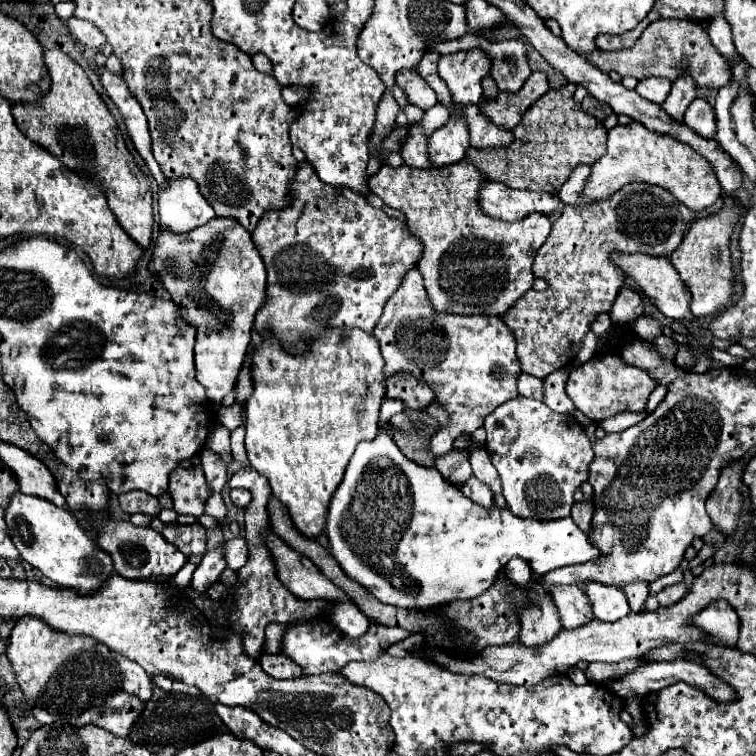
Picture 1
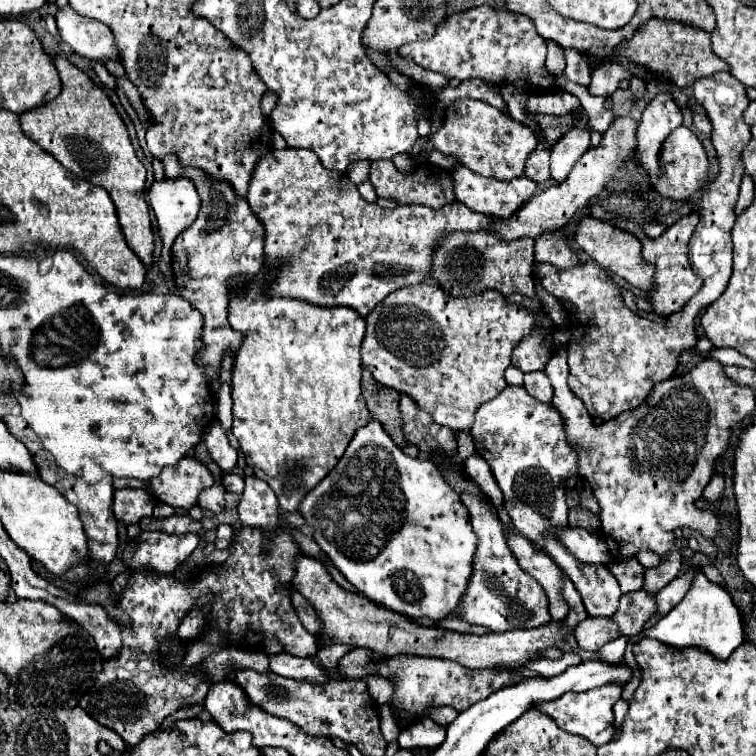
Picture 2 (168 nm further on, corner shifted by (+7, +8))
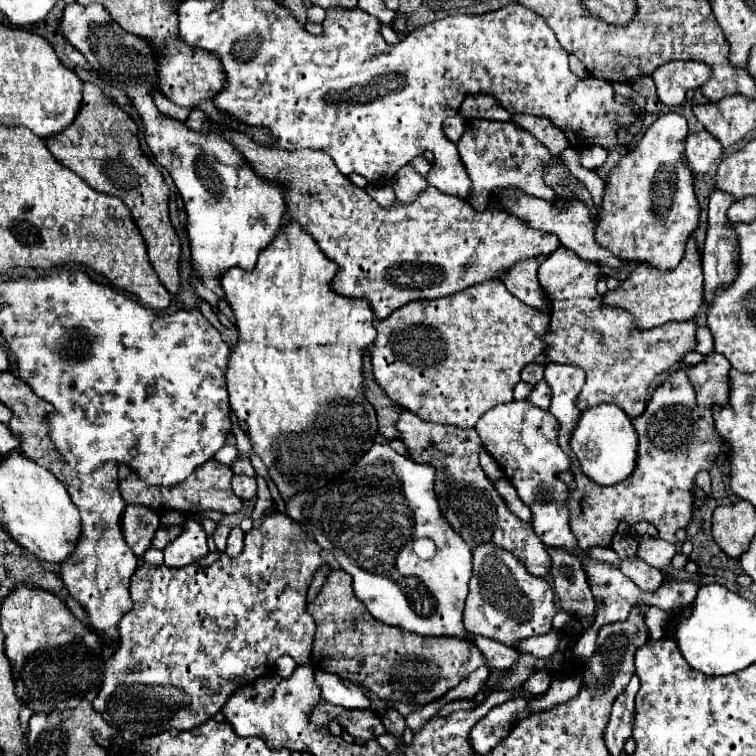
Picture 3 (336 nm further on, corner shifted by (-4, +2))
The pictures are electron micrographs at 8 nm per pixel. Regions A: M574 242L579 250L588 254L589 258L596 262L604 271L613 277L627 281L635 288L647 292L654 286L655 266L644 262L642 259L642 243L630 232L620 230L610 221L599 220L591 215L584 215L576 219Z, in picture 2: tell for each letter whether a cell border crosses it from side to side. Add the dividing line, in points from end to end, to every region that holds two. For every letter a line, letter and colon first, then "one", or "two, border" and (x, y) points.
A: one

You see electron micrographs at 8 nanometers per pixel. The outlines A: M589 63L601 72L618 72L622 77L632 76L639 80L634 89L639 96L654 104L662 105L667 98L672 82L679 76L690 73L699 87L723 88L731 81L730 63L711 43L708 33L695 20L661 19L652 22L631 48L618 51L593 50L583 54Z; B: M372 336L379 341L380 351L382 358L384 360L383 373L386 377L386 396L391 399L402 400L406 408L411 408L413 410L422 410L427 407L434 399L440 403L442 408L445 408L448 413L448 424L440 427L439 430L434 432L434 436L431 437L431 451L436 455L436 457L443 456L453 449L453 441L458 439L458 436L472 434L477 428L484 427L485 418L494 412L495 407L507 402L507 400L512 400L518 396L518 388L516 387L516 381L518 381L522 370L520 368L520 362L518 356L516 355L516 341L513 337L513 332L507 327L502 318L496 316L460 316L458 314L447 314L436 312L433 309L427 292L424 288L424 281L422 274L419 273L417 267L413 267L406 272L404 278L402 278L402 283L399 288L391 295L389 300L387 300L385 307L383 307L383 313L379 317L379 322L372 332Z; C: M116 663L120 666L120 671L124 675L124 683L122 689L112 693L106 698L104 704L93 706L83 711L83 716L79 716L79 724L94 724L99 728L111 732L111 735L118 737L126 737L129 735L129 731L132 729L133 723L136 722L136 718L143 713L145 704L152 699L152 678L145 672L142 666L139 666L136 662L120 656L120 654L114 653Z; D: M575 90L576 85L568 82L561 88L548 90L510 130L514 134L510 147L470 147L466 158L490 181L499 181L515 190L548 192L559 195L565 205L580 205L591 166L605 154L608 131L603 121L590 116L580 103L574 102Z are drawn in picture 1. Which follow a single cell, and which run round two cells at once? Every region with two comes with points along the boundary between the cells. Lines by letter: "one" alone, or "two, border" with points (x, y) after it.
A: two, border (639, 81), (645, 77), (662, 76), (666, 77), (671, 83)
B: two, border (386, 377), (394, 373), (412, 374), (417, 378), (421, 378), (431, 388), (435, 398)
C: two, border (122, 690), (135, 695), (144, 704)
D: two, border (590, 166), (584, 163), (578, 164), (560, 186), (559, 194)

